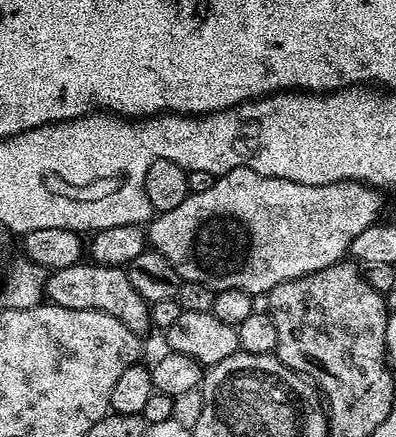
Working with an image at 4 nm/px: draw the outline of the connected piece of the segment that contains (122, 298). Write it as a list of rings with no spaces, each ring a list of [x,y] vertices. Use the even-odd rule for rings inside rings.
[[[81,263],[57,269],[47,278],[46,297],[51,304],[58,307],[93,309],[106,315],[114,315],[114,319],[126,323],[130,331],[141,335],[147,334],[146,331],[149,332],[150,329],[149,302],[138,295],[138,291],[134,291],[134,283],[130,283],[127,272],[114,265]]]

